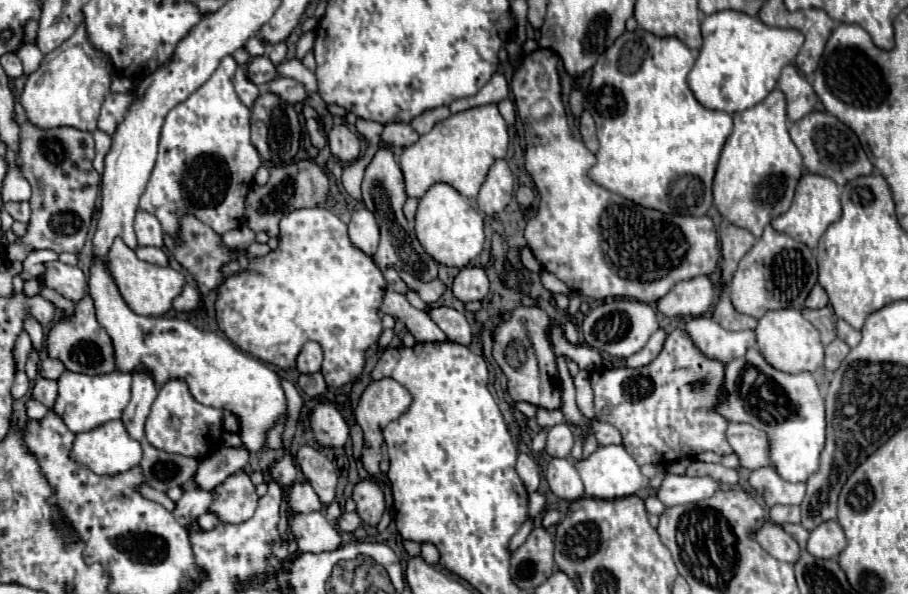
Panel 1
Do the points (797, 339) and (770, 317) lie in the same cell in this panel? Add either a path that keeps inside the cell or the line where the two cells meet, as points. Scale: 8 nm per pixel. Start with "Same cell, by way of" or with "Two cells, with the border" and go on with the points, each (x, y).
Same cell, by way of (797, 338)

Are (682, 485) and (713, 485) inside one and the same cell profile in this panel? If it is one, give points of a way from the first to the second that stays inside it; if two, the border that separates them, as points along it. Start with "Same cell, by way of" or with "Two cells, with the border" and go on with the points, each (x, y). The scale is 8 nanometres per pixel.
Same cell, by way of (696, 490)

